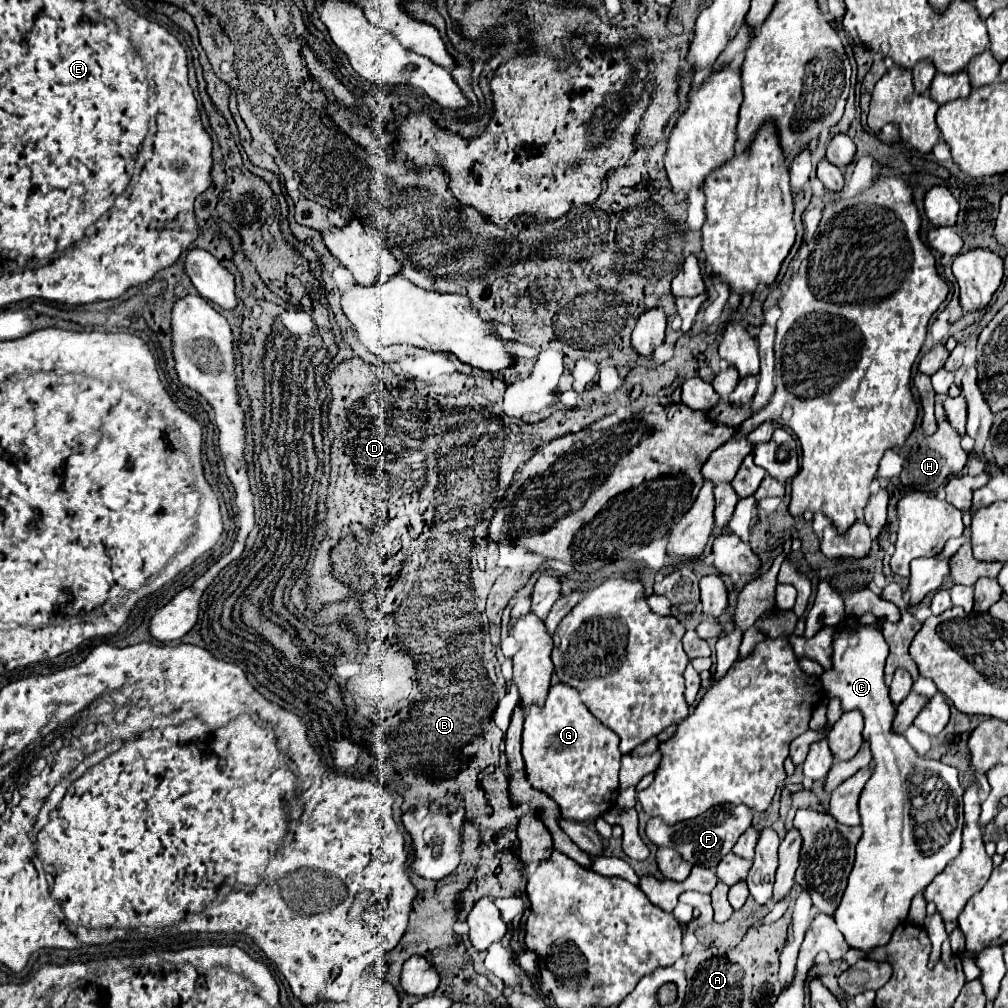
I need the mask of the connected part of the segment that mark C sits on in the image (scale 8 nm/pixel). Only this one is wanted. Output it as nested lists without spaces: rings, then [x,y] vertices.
[[[882,616],[872,624],[836,624],[832,668],[820,676],[826,696],[838,698],[842,712],[862,712],[862,736],[872,750],[872,776],[858,802],[862,838],[856,844],[856,860],[846,892],[834,914],[846,942],[860,950],[888,944],[894,928],[906,920],[910,900],[958,856],[962,840],[960,804],[964,788],[958,782],[958,770],[938,760],[920,758],[906,738],[892,730],[896,708],[888,698],[884,679],[888,656],[888,644],[880,632],[884,622],[886,618]]]

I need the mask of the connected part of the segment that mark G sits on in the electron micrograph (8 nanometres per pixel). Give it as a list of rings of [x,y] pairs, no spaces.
[[[556,684],[550,688],[544,706],[532,708],[532,712],[526,712],[524,718],[522,758],[526,764],[526,778],[532,788],[538,788],[558,804],[562,818],[574,822],[596,820],[612,808],[614,798],[618,796],[618,770],[622,758],[618,742],[620,738],[610,728],[600,724],[600,720],[596,720],[588,708],[584,708],[576,690],[566,688],[564,684]]]

